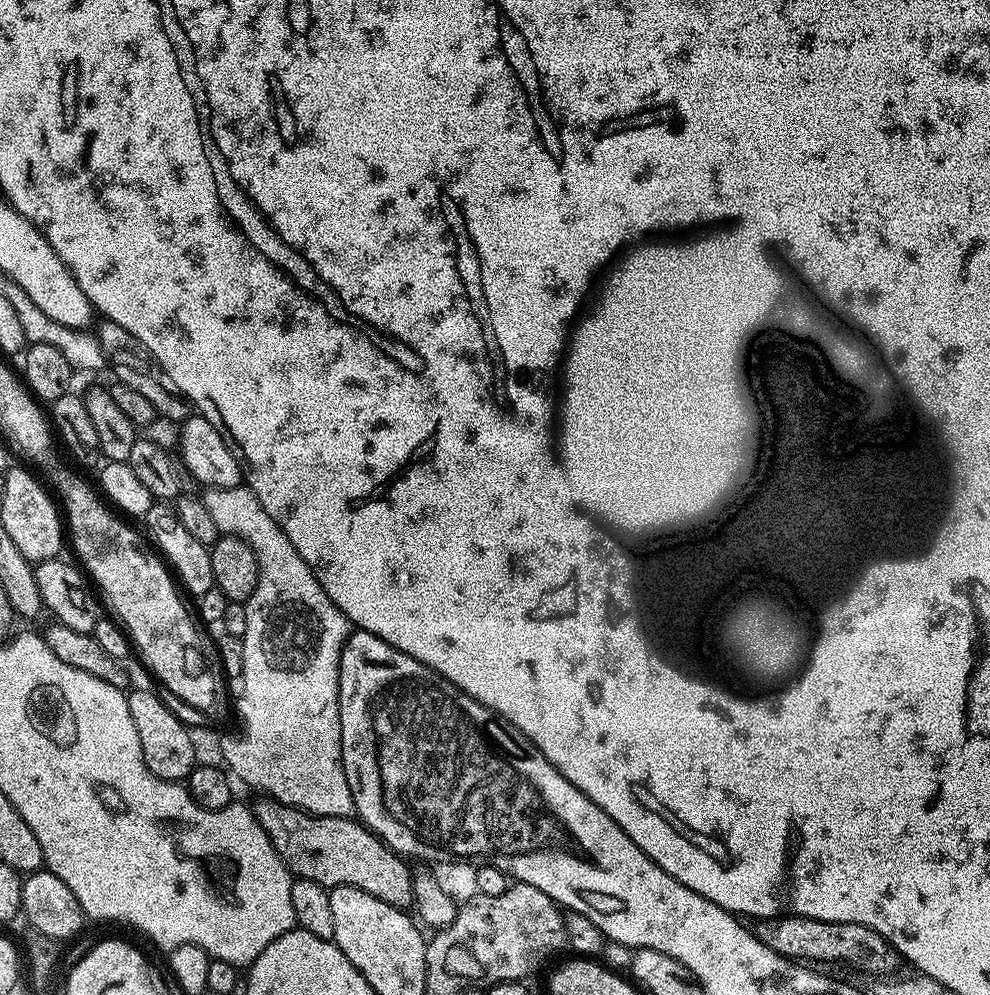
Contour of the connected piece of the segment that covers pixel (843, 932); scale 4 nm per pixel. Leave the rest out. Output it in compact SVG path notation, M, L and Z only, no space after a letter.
M774 916L757 919L754 931L762 943L770 946L770 950L788 960L811 962L816 966L845 964L856 972L888 972L892 968L888 939L870 926L854 922L822 922L805 916Z

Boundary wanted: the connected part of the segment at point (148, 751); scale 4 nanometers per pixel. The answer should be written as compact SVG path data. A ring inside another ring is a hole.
M134 688L127 693L130 718L134 718L134 730L138 730L138 742L142 742L142 758L148 772L163 780L187 781L188 775L198 763L196 744L192 741L193 733L188 725L172 713L170 706L162 702L159 691Z

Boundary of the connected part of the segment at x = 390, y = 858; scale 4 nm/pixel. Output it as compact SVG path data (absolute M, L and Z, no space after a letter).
M267 794L259 798L257 804L251 805L251 810L262 830L266 830L276 853L299 879L318 882L329 890L344 884L361 888L395 908L407 909L413 903L410 868L363 823L347 816L311 816Z

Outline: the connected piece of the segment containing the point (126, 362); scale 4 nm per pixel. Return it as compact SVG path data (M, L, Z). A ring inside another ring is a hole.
M101 319L95 325L94 335L107 360L107 367L111 370L115 379L119 383L138 390L138 394L142 394L149 400L157 413L161 417L164 416L168 420L176 420L175 422L183 422L193 415L194 409L188 403L186 394L182 394L182 390L178 390L178 386L174 386L174 382L170 382L170 378L158 366L158 362L147 352L145 348L138 342L138 338L134 338L134 334L130 334L130 330L122 330L122 326L118 326L118 322L110 322Z

